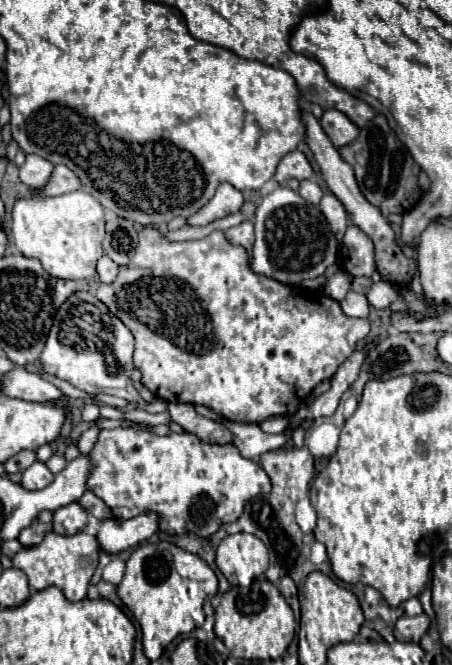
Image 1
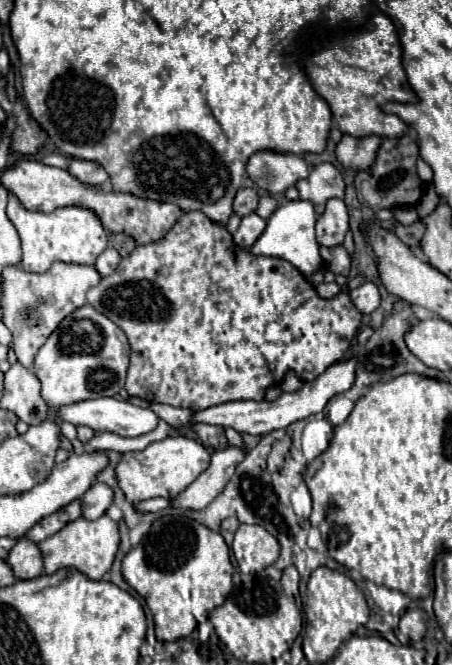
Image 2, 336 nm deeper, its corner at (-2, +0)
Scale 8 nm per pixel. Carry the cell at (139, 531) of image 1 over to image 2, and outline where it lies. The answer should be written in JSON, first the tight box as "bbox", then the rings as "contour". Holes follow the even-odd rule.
{"bbox":[172,447,246,511],"contour":[[[226,447],[224,451],[214,451],[210,467],[180,495],[172,497],[172,507],[190,511],[206,509],[224,491],[224,485],[230,481],[236,465],[244,457],[246,453],[238,447]]]}

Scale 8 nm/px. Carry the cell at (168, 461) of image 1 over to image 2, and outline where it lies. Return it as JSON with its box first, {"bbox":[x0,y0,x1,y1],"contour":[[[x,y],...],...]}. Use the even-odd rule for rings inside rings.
{"bbox":[116,435,210,503],"contour":[[[178,435],[150,443],[142,451],[124,453],[116,465],[116,481],[130,503],[164,497],[170,499],[182,493],[210,465],[208,449],[192,437]]]}

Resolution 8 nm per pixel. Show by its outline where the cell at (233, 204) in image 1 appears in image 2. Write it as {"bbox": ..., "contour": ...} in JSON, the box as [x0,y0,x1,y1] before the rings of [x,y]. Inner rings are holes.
{"bbox":[234,189,258,217],"contour":[[[240,189],[234,197],[234,213],[238,217],[250,215],[252,211],[256,211],[256,205],[258,205],[256,189]]]}

